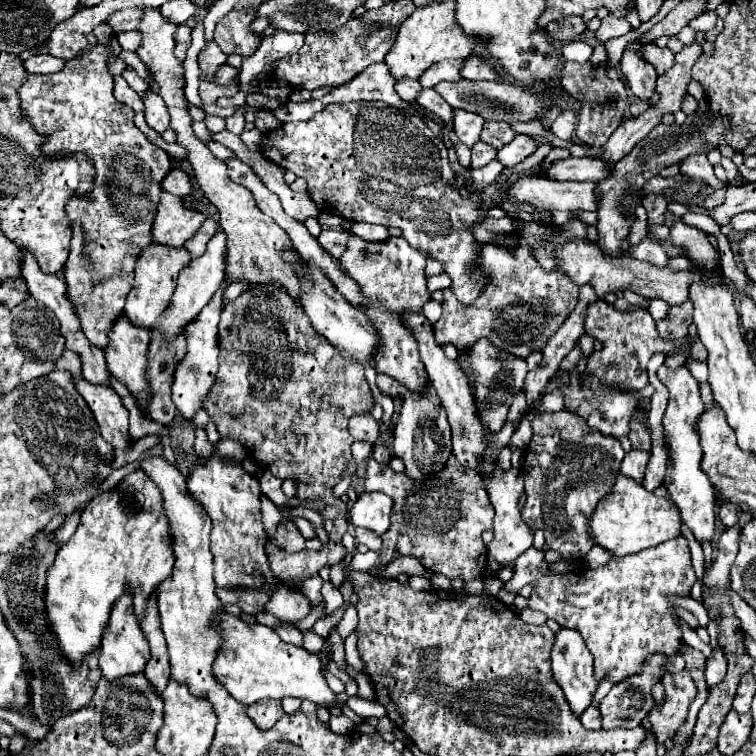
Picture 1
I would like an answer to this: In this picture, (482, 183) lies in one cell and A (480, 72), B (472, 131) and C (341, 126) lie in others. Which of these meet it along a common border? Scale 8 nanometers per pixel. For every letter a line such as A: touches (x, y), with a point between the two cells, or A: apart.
A: apart
B: apart
C: touches (476, 191)

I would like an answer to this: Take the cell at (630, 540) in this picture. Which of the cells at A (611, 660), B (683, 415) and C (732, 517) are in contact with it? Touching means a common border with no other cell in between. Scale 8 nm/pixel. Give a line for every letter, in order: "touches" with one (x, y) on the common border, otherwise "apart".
A: touches (647, 548)
B: touches (676, 507)
C: apart

